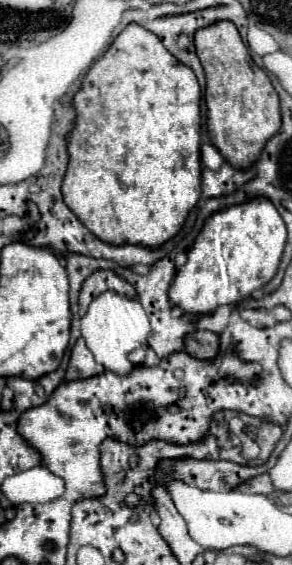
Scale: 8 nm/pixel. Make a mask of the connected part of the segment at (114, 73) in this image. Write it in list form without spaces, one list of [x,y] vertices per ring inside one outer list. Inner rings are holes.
[[[131,23],[119,33],[119,37],[111,43],[107,53],[93,63],[87,77],[83,79],[81,91],[73,99],[73,105],[75,105],[75,111],[77,111],[77,123],[75,123],[75,129],[71,131],[71,135],[69,135],[69,141],[67,141],[69,167],[67,167],[67,173],[65,173],[65,179],[63,179],[63,187],[61,187],[67,207],[77,215],[77,219],[97,239],[103,239],[103,243],[109,243],[109,245],[161,247],[163,243],[173,239],[183,229],[191,209],[197,205],[199,195],[201,195],[201,173],[203,173],[201,155],[199,155],[199,147],[201,147],[201,89],[199,89],[195,73],[187,65],[179,63],[163,47],[163,43],[159,41],[157,35],[153,35],[151,31],[143,29],[137,23]]]

